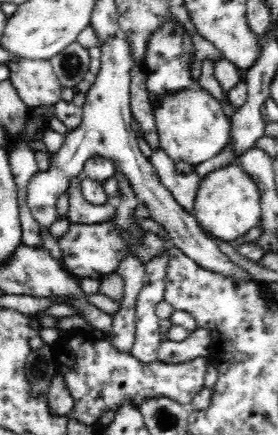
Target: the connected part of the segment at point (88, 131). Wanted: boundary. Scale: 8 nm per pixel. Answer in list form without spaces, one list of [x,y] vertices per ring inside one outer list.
[[[117,33],[112,40],[101,46],[101,66],[95,82],[86,93],[85,103],[82,105],[83,121],[78,128],[70,130],[66,135],[59,151],[51,156],[48,169],[39,171],[28,183],[26,202],[33,217],[45,229],[57,219],[57,200],[67,193],[68,185],[72,179],[82,177],[84,163],[91,155],[100,155],[110,159],[122,171],[140,204],[147,205],[152,219],[161,223],[171,236],[171,243],[178,247],[185,256],[193,259],[200,267],[221,274],[222,277],[232,279],[234,283],[253,283],[255,275],[249,270],[242,269],[239,265],[229,260],[219,247],[205,236],[204,229],[193,214],[187,213],[183,207],[175,202],[171,192],[160,182],[155,166],[145,157],[137,146],[136,131],[131,128],[133,116],[130,108],[130,83],[129,71],[133,67],[132,52],[125,36]]]

